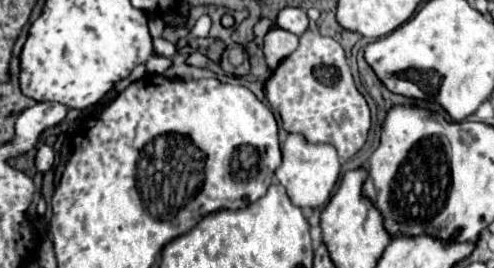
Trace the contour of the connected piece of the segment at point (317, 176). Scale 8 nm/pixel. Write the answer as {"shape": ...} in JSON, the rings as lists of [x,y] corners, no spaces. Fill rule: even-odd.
{"shape":[[[290,133],[282,143],[282,165],[276,169],[276,177],[286,187],[286,193],[296,207],[314,209],[328,203],[330,193],[338,181],[338,173],[340,173],[340,159],[332,145],[310,143],[300,133]]]}

